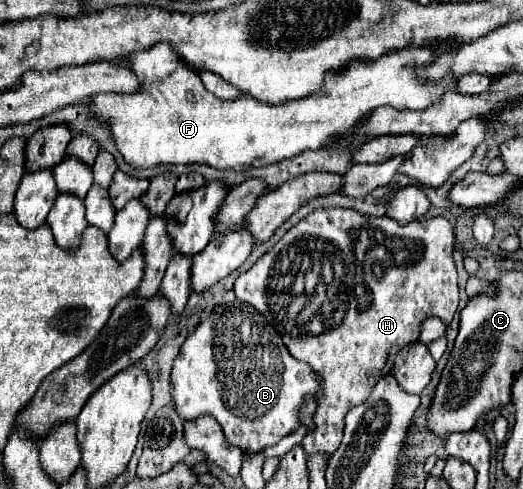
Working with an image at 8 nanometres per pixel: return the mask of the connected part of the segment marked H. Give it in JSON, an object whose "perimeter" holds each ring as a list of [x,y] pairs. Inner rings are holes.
{"perimeter":[[[317,209],[317,211],[313,211],[311,215],[307,215],[305,219],[301,219],[293,229],[289,229],[277,243],[275,243],[275,247],[271,249],[271,251],[267,251],[265,255],[261,255],[259,259],[257,259],[257,263],[251,267],[251,269],[247,269],[245,273],[241,273],[239,277],[237,277],[237,281],[235,281],[235,287],[233,287],[233,291],[235,291],[235,295],[237,295],[237,299],[239,301],[245,301],[245,303],[249,303],[249,305],[253,305],[261,315],[265,315],[265,319],[279,331],[279,335],[281,335],[281,339],[283,339],[283,343],[287,345],[287,349],[291,351],[291,355],[295,357],[295,359],[299,359],[299,361],[305,361],[309,367],[313,367],[313,371],[317,371],[321,377],[323,377],[323,381],[325,381],[325,393],[323,393],[323,397],[319,399],[319,407],[317,407],[317,415],[315,415],[315,431],[309,431],[309,435],[305,437],[305,443],[303,443],[303,449],[305,449],[305,453],[325,453],[325,455],[333,455],[333,451],[337,451],[337,447],[341,445],[341,439],[343,439],[343,419],[345,419],[345,413],[351,409],[351,407],[355,407],[355,405],[359,405],[359,403],[363,403],[369,395],[371,395],[371,391],[373,391],[373,387],[377,385],[377,381],[385,375],[385,367],[387,367],[387,373],[391,373],[391,367],[393,367],[393,359],[395,359],[395,355],[397,355],[397,351],[401,351],[405,345],[409,345],[409,343],[413,343],[413,341],[417,341],[419,339],[419,331],[421,331],[421,323],[427,319],[427,317],[439,317],[445,325],[449,325],[451,323],[451,319],[453,319],[453,315],[455,315],[455,311],[457,311],[457,305],[459,305],[459,289],[457,289],[457,267],[455,267],[455,259],[453,259],[453,253],[455,253],[455,235],[453,235],[453,223],[449,221],[449,219],[445,219],[445,217],[429,217],[429,219],[423,219],[423,221],[411,221],[411,223],[407,223],[407,225],[399,225],[399,223],[395,223],[393,219],[387,219],[387,217],[367,217],[367,215],[361,215],[361,213],[357,213],[357,211],[353,211],[353,209]],[[301,243],[329,243],[331,247],[329,247],[329,253],[323,257],[323,263],[321,263],[321,271],[323,271],[323,281],[325,281],[325,285],[327,285],[327,293],[325,293],[325,303],[317,309],[317,311],[313,311],[313,309],[309,309],[309,305],[305,307],[305,309],[301,309],[301,307],[297,307],[295,311],[291,311],[291,303],[293,301],[299,301],[299,305],[301,305],[301,299],[297,299],[299,295],[297,295],[297,285],[301,285],[301,281],[303,281],[303,271],[301,271]],[[361,297],[369,297],[369,305],[361,305]]]}

